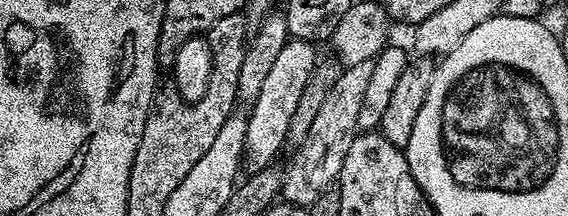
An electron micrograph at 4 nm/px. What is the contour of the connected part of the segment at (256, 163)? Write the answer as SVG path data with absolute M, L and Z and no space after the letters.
M289 38L286 45L278 52L274 65L265 78L258 97L250 104L246 118L246 141L242 167L248 175L257 175L262 169L273 166L277 162L276 154L285 150L290 129L290 117L294 117L294 109L302 98L302 89L306 89L306 81L310 81L313 71L318 66L316 51L311 42L306 39Z

